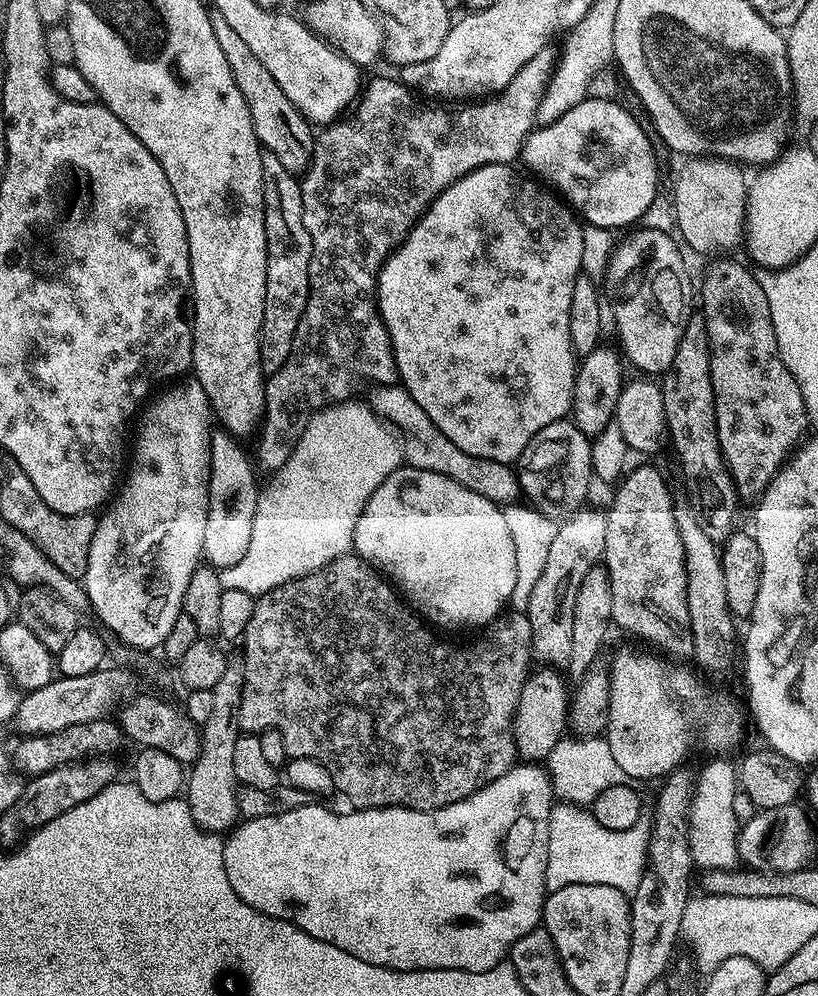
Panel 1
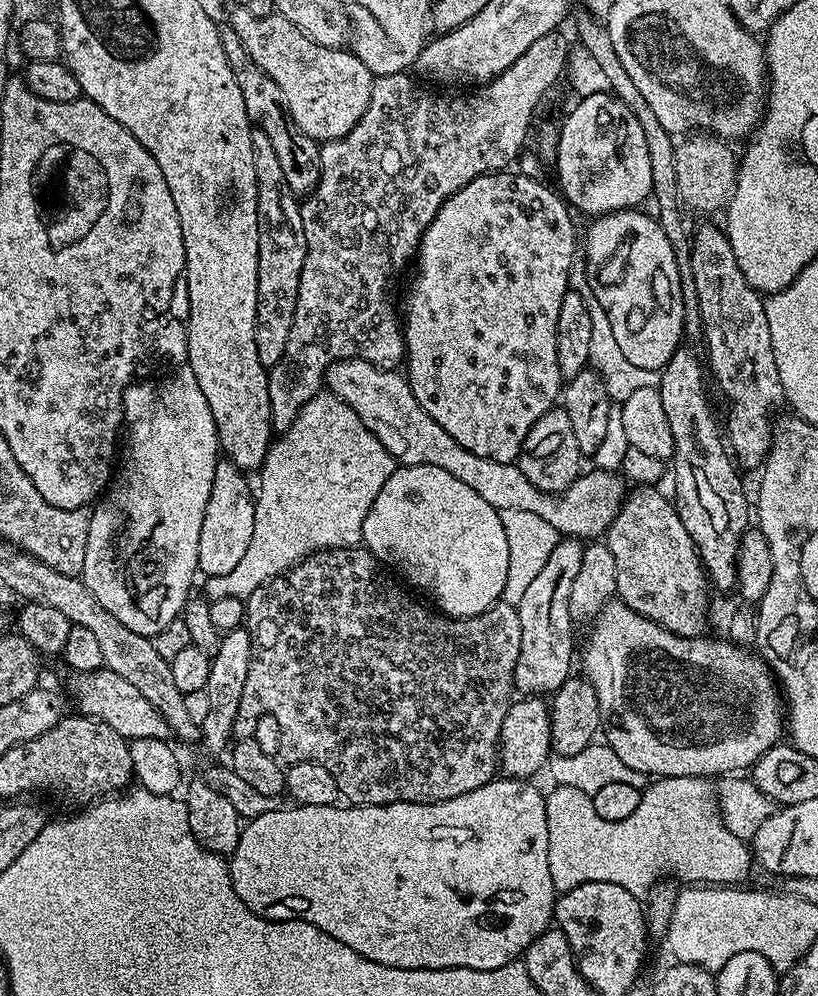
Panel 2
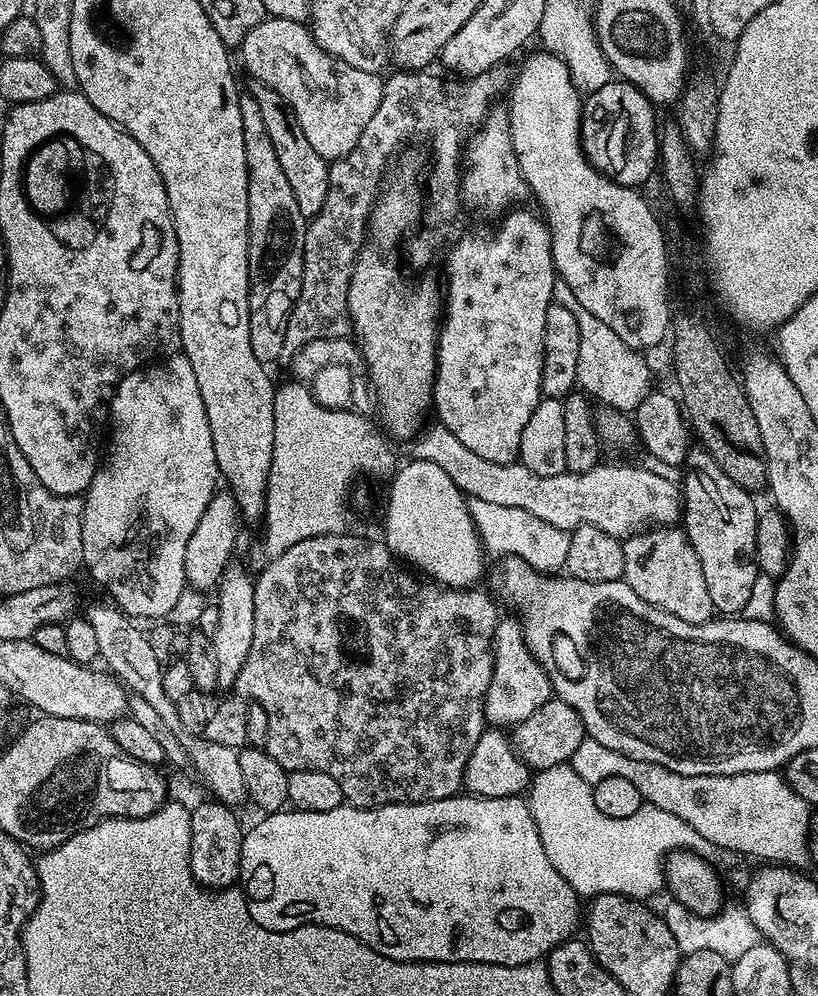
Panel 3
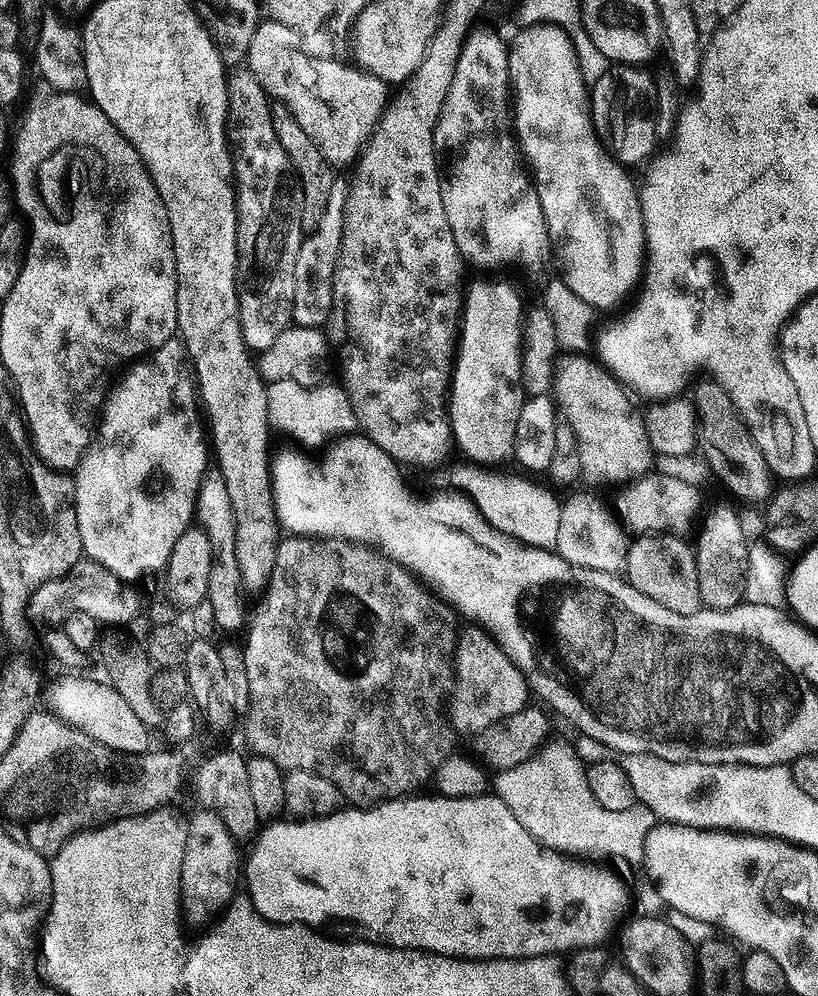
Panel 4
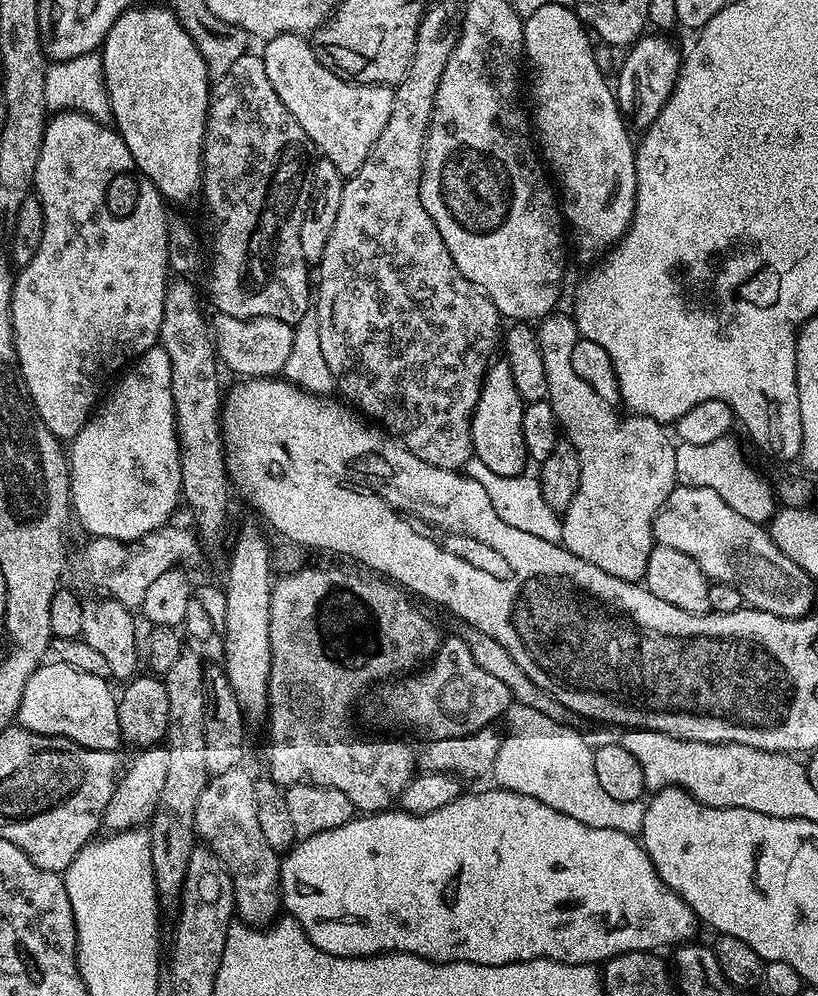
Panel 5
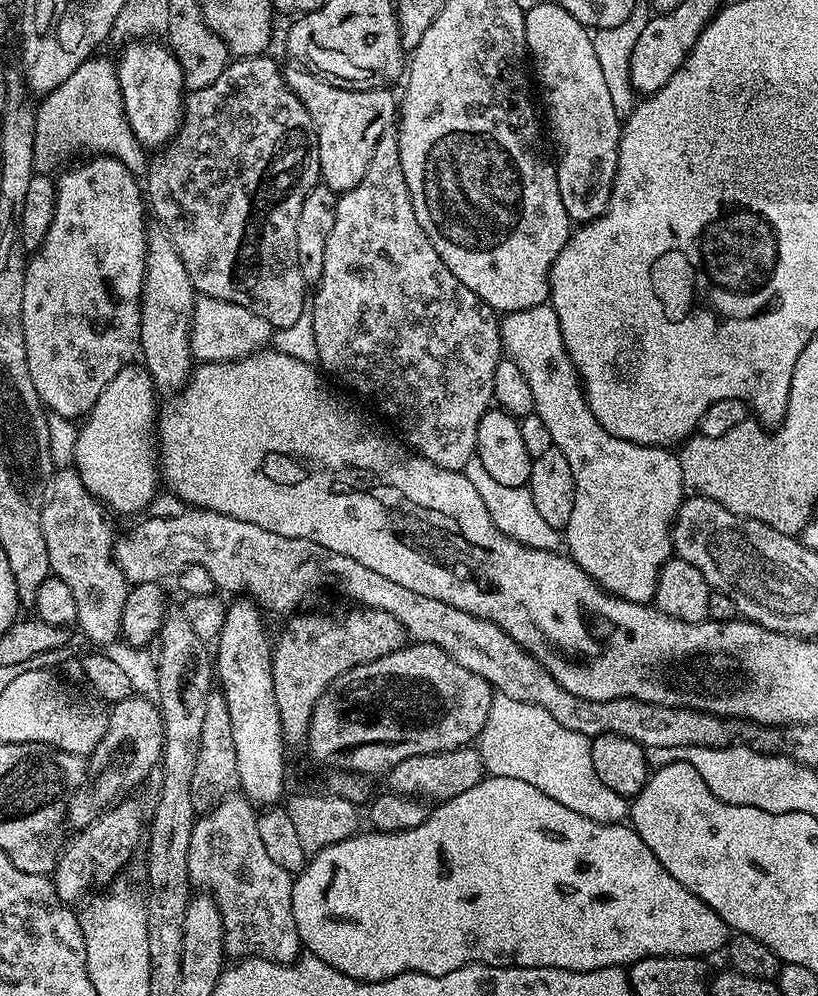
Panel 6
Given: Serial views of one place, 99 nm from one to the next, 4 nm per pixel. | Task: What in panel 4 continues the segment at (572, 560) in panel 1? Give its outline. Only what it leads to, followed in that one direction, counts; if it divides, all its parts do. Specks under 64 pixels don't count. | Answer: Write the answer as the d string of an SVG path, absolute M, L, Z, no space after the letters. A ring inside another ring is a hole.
M468 626L465 632L463 629L459 633L454 657L454 687L446 704L446 719L457 733L475 734L502 718L510 718L510 714L518 714L529 707L528 696L528 677L483 628Z

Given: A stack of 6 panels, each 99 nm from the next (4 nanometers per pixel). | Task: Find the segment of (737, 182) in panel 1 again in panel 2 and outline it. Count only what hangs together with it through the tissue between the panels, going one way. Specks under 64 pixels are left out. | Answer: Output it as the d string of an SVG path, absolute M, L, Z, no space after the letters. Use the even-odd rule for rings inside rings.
M695 133L681 139L676 145L675 164L679 200L687 208L702 212L720 211L731 200L739 176L736 154L729 143L711 134Z

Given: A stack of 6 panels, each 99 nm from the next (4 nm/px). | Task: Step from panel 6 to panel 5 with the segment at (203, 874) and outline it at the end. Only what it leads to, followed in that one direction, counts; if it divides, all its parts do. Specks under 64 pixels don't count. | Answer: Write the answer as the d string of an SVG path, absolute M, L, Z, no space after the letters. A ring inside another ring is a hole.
M247 767L227 769L225 773L212 776L208 785L202 790L202 798L198 798L198 806L194 809L194 826L196 835L223 862L224 869L234 882L234 898L236 899L235 915L243 923L253 926L267 926L277 919L282 912L280 898L280 862L281 857L266 842L258 823L258 798L256 797L256 780L246 770Z

